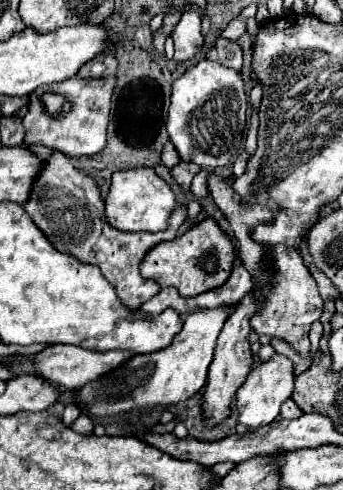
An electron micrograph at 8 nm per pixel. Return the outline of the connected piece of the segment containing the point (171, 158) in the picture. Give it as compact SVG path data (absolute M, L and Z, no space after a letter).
M168 141L166 145L164 145L164 149L162 149L162 163L168 167L168 169L172 169L172 167L176 167L178 163L180 163L180 157L178 157L178 153L176 153L176 149L174 149L174 145Z

